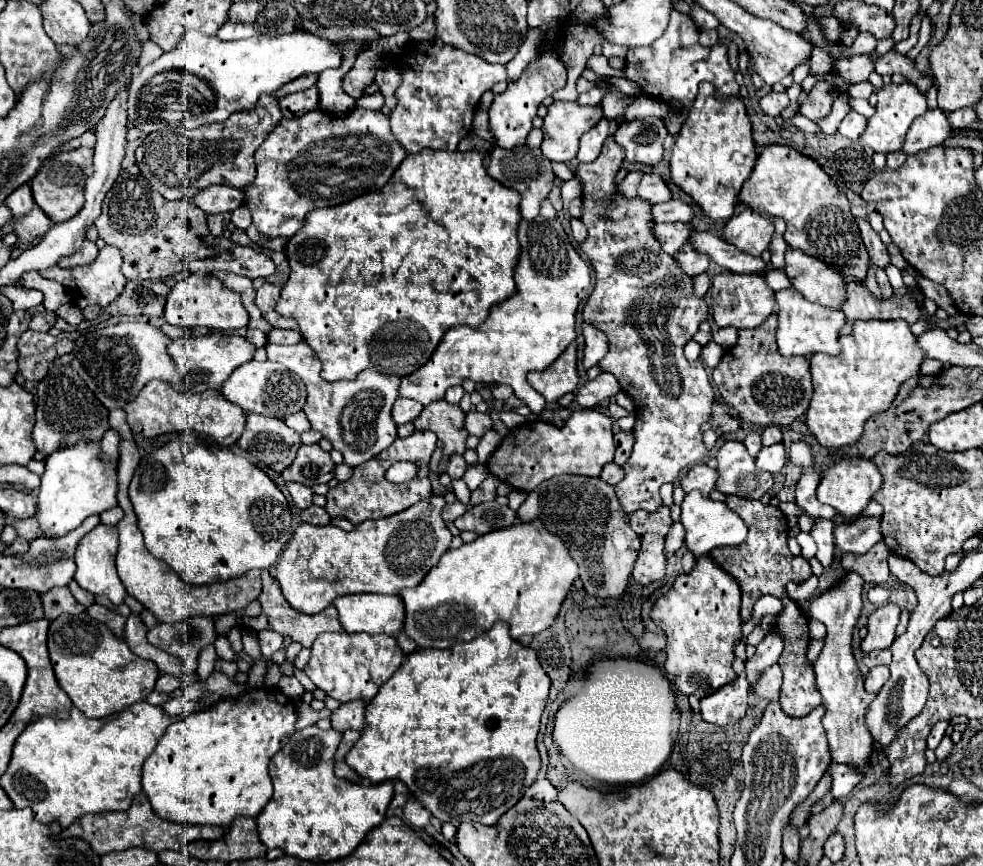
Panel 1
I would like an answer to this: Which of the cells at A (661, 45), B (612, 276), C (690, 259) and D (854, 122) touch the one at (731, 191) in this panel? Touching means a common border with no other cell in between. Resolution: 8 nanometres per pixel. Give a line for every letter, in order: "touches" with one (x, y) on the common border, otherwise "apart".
A: touches (711, 88)
B: apart
C: apart
D: apart

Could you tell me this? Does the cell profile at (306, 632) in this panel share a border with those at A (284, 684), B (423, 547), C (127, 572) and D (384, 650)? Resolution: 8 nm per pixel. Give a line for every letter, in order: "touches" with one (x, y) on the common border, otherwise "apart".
A: apart
B: touches (290, 604)
C: touches (261, 585)
D: touches (323, 633)

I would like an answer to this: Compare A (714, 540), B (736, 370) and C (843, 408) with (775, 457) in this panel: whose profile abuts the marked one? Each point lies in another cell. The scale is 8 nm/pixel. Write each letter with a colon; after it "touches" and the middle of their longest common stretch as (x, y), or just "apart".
A: apart
B: apart
C: apart

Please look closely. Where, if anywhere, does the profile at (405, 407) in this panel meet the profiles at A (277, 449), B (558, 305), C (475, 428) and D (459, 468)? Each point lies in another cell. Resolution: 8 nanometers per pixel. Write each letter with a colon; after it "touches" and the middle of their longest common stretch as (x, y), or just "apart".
A: apart
B: touches (412, 399)
C: apart
D: apart

